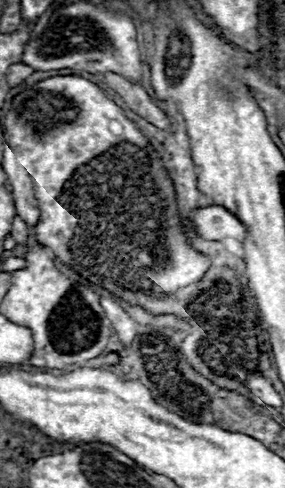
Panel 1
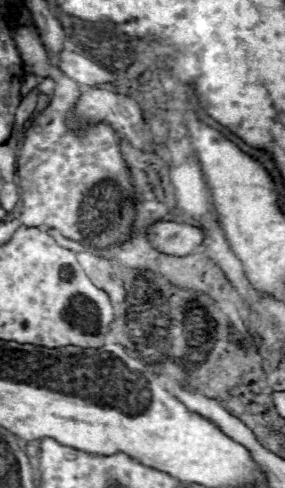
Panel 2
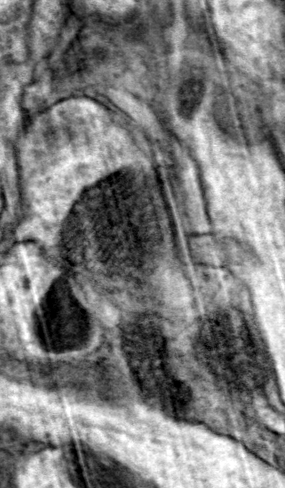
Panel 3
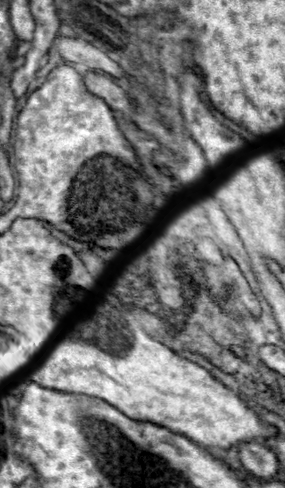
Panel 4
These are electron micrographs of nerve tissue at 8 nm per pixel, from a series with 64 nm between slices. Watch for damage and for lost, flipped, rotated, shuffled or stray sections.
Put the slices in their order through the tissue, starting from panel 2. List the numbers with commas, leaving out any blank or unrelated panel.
2, 4, 3, 1

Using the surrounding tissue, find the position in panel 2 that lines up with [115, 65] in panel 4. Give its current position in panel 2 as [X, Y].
[121, 80]

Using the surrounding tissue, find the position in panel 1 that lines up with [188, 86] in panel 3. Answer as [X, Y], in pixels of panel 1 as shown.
[175, 61]

